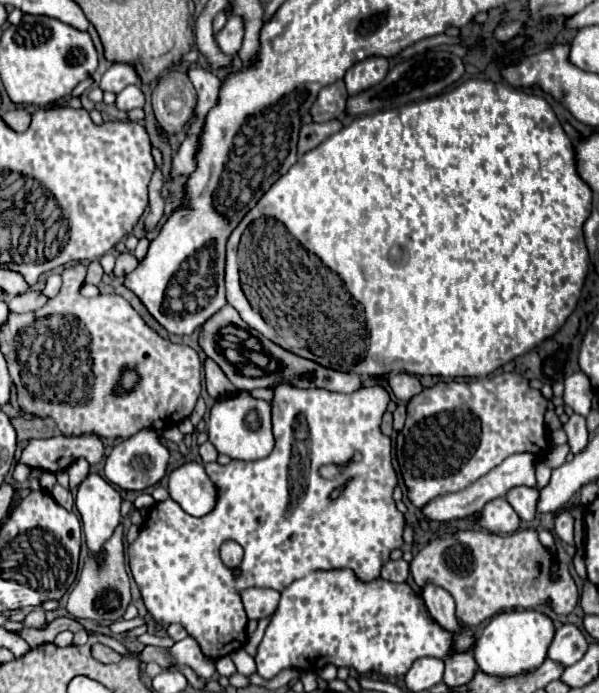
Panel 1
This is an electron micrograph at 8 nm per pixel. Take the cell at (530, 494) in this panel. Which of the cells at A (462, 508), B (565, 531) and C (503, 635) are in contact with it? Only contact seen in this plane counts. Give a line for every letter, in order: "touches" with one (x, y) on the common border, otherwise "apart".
A: touches (517, 486)
B: apart
C: apart

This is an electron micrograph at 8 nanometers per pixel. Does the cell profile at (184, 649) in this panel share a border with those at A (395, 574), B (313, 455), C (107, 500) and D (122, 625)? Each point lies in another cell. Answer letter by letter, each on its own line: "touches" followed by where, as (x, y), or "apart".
A: apart
B: touches (201, 649)
C: apart
D: apart

